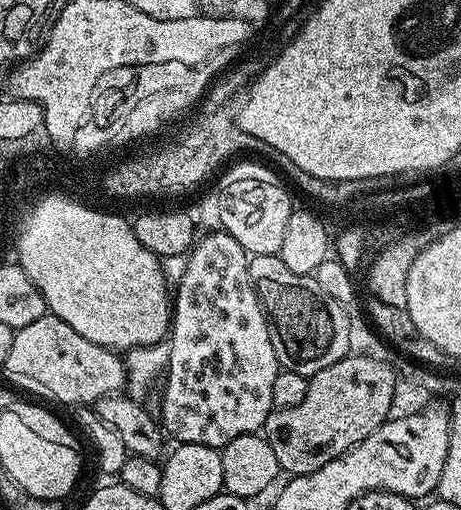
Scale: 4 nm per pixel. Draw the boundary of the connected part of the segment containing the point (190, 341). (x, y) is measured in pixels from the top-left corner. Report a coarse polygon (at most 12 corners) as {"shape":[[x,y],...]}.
{"shape":[[200,234],[173,291],[161,426],[222,449],[281,370],[248,253]]}

